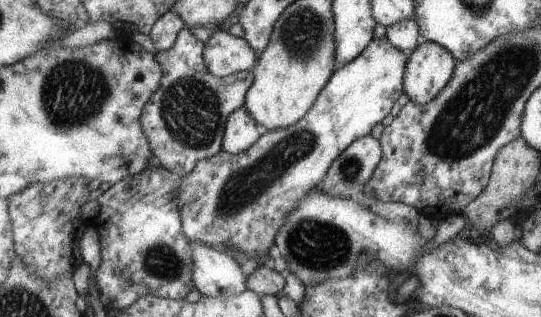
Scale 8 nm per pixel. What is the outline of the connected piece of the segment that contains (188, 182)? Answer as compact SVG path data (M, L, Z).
M386 37L375 38L369 47L365 49L363 53L360 53L359 57L356 57L353 61L343 64L336 68L336 72L329 80L329 83L325 86L323 92L317 98L313 107L309 110L307 116L303 120L298 121L291 128L269 130L265 135L260 137L252 148L247 151L238 154L232 154L229 152L221 151L216 156L201 160L197 167L187 176L179 177L180 189L178 190L178 196L180 197L180 204L184 211L184 232L191 242L197 242L203 245L208 245L220 252L227 252L228 254L246 254L249 258L255 261L269 256L276 252L277 236L280 233L280 229L288 219L288 213L293 212L300 207L302 201L313 191L320 187L320 184L324 181L325 176L328 175L328 171L332 168L333 162L343 153L354 141L357 139L370 136L371 131L381 124L386 124L386 120L389 117L389 113L393 111L397 99L404 94L404 75L406 72L406 65L409 61L409 55L392 44Z

